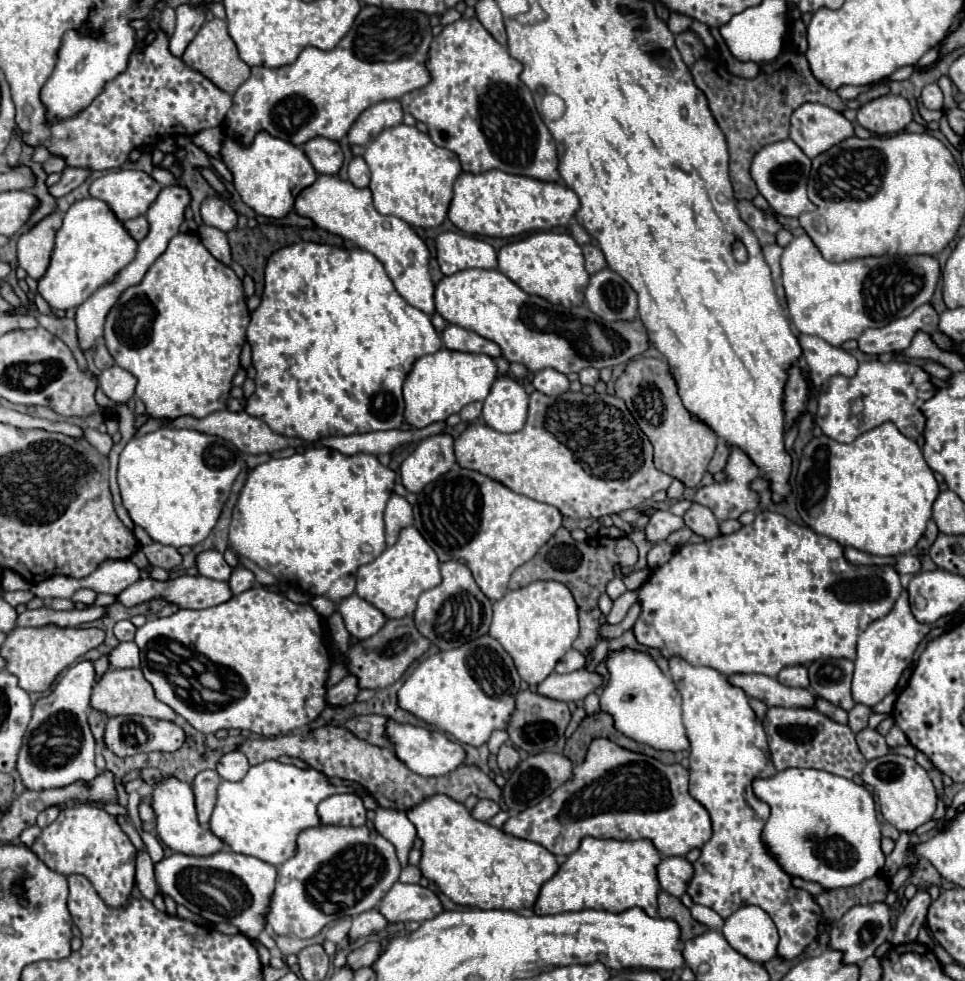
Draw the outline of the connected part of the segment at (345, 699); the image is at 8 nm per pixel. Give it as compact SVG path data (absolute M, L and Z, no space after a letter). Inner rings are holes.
M346 675L338 685L330 687L326 691L326 705L328 707L346 707L350 705L358 695L358 685L356 685L356 677Z

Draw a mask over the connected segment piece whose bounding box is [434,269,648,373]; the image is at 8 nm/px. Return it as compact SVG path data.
M464 269L444 277L434 293L436 313L448 323L478 333L500 345L510 363L522 363L532 373L556 369L560 373L582 371L586 367L614 367L640 355L648 347L646 329L638 319L604 325L586 305L558 309L542 297L524 293L516 283L496 269Z

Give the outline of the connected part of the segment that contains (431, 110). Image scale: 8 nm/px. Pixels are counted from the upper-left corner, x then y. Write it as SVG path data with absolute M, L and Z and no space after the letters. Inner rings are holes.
M476 17L454 21L434 37L426 69L430 83L406 93L400 99L402 109L426 123L430 139L438 147L458 155L462 171L484 173L500 169L548 183L560 181L554 139L534 107L530 89L520 81L522 63L510 57L508 49L502 47Z

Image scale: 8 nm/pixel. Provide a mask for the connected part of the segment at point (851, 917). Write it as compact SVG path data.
M884 903L858 905L858 907L852 907L840 921L836 921L836 923L832 925L828 947L842 953L842 963L844 963L844 965L856 965L856 963L862 963L864 959L872 957L874 951L876 951L884 941L888 941L890 933L892 933L890 909L888 909Z

